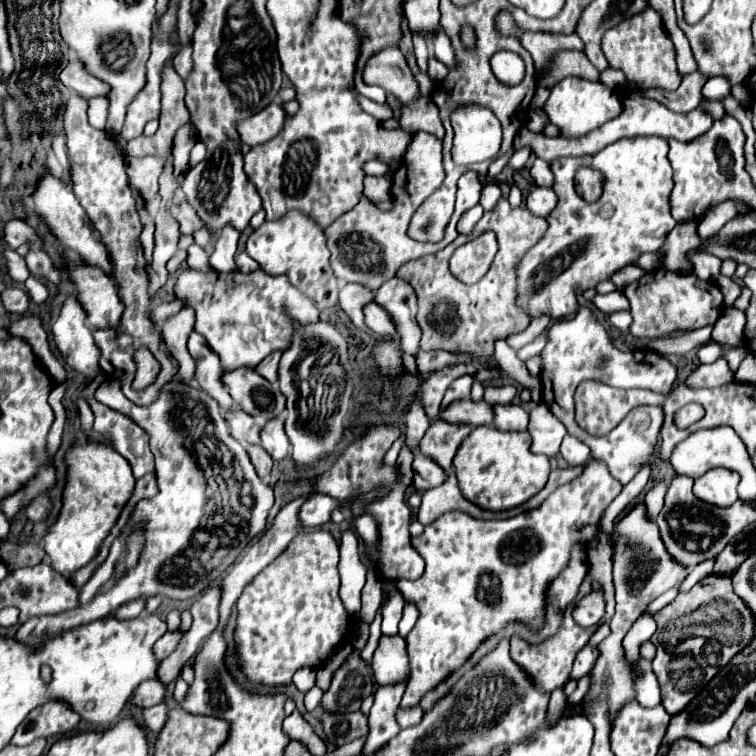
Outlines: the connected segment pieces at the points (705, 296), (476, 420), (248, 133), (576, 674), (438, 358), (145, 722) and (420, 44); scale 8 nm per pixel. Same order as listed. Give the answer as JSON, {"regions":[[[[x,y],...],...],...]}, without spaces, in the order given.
{"regions":[[[[646,272],[638,284],[630,284],[624,290],[630,300],[630,312],[634,324],[630,326],[630,334],[636,338],[664,338],[678,330],[698,330],[706,324],[714,324],[722,314],[722,292],[716,284],[712,284],[712,292],[706,290],[706,282],[698,280],[694,274],[678,274],[678,272]]],[[[470,398],[466,400],[456,400],[456,404],[450,404],[440,412],[440,420],[448,424],[468,424],[468,426],[482,426],[482,424],[492,424],[492,406],[484,400],[472,402]]],[[[278,102],[268,104],[262,112],[256,112],[248,120],[240,120],[240,124],[236,124],[236,132],[240,132],[240,142],[248,146],[268,142],[280,132],[284,118],[286,114]]],[[[588,644],[586,648],[582,648],[582,650],[578,652],[578,656],[576,656],[574,670],[572,670],[572,678],[582,678],[584,674],[588,674],[588,672],[594,668],[598,656],[600,656],[600,652],[598,652],[596,646],[590,646],[590,644]]],[[[420,350],[420,352],[416,354],[416,362],[418,362],[420,374],[424,376],[424,374],[428,374],[428,372],[432,372],[432,370],[444,366],[444,364],[460,364],[460,362],[468,364],[470,360],[468,360],[466,356],[456,358],[456,356],[448,354],[448,352],[436,352],[436,350],[434,350],[434,352],[422,352],[422,350]]],[[[164,704],[144,708],[142,710],[142,726],[152,734],[160,732],[160,728],[164,726],[164,720],[166,720],[166,712],[168,712],[168,708]]],[[[414,32],[412,34],[412,40],[414,40],[414,50],[416,50],[416,60],[418,60],[418,66],[422,72],[426,72],[426,58],[428,58],[428,42],[424,38],[422,32]]]]}

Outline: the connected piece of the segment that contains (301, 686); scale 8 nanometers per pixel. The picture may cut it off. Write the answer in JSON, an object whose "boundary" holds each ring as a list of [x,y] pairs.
{"boundary":[[[300,668],[296,672],[296,676],[292,678],[294,686],[302,692],[308,692],[312,686],[314,686],[314,676],[316,676],[316,670],[314,668]]]}

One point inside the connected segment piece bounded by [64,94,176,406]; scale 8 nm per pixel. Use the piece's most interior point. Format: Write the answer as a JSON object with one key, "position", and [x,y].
{"position":[97,178]}

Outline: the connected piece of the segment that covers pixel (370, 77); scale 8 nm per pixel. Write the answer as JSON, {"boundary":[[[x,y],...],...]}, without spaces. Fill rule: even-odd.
{"boundary":[[[382,48],[378,54],[370,56],[362,78],[368,86],[380,86],[392,92],[402,104],[418,96],[418,84],[398,48]]]}

